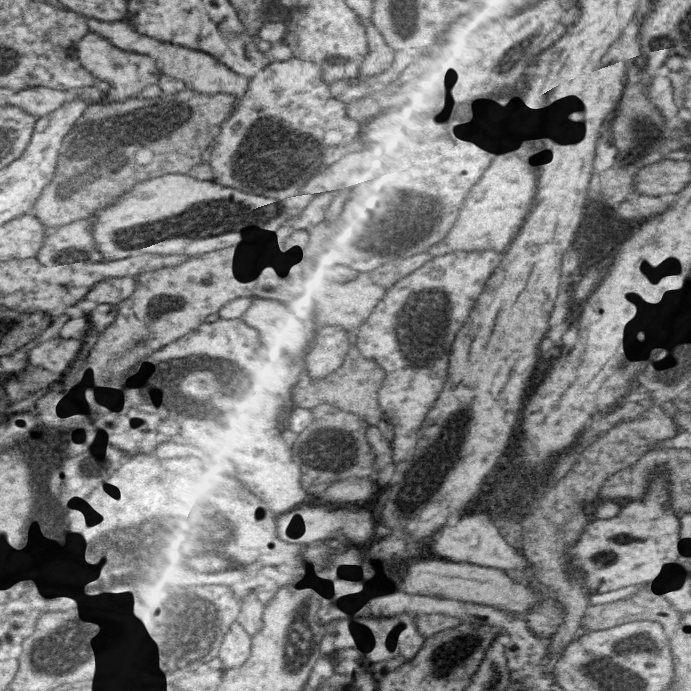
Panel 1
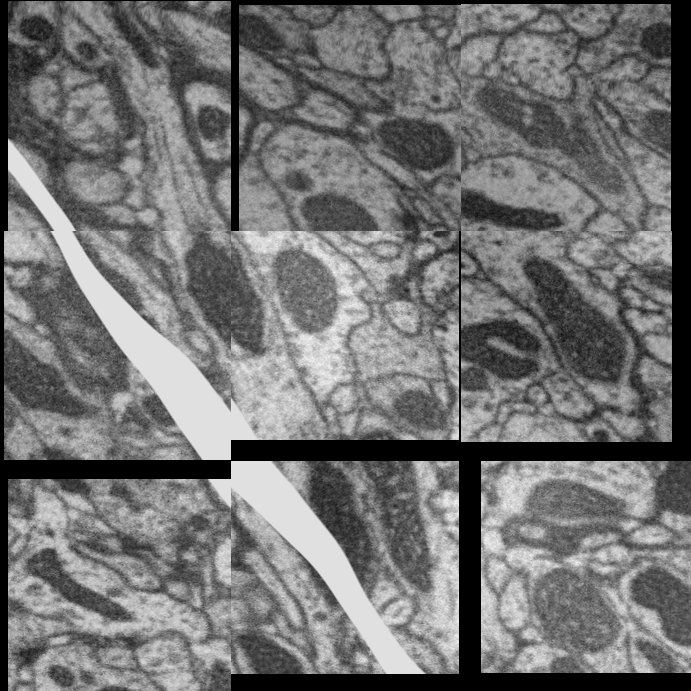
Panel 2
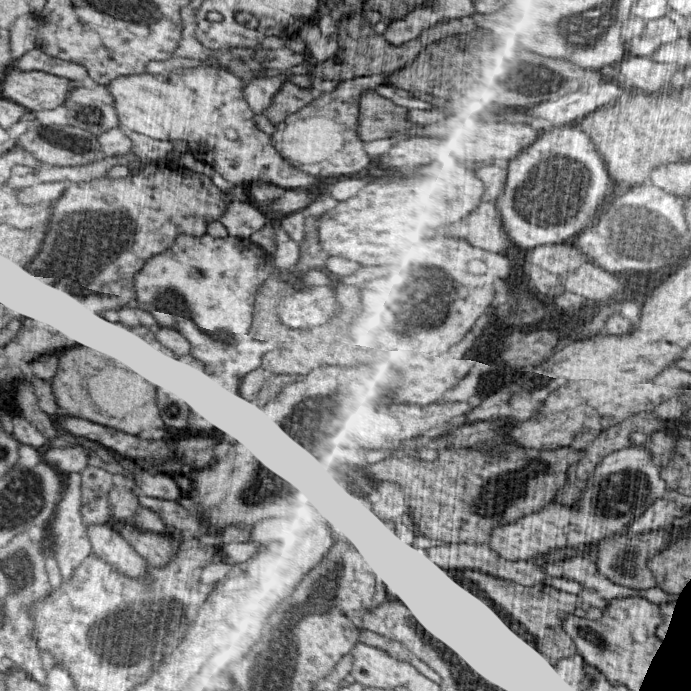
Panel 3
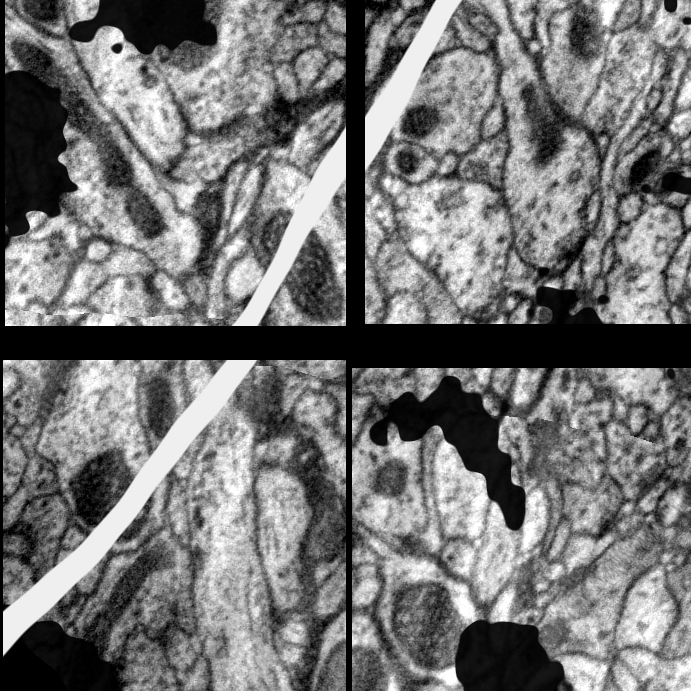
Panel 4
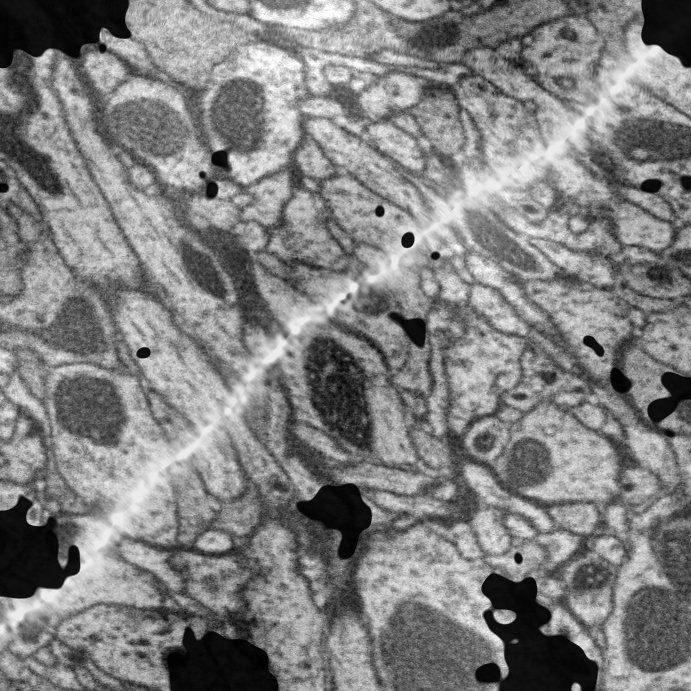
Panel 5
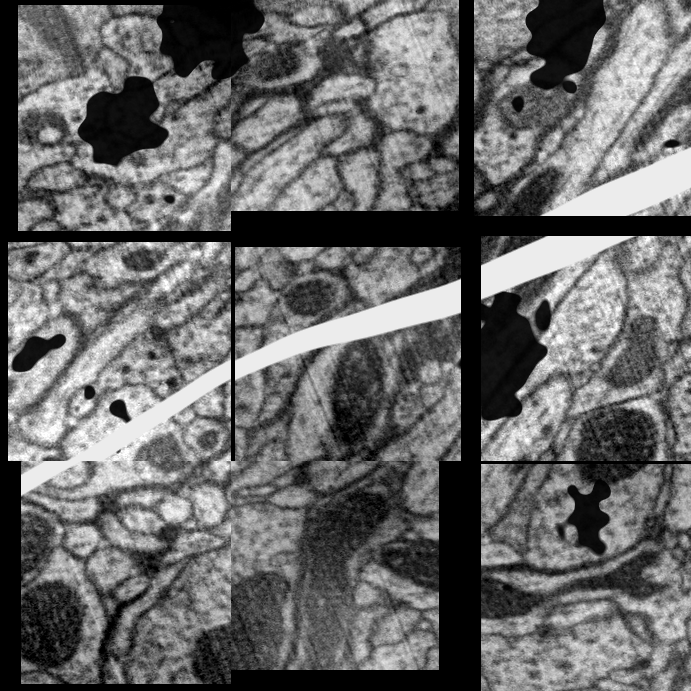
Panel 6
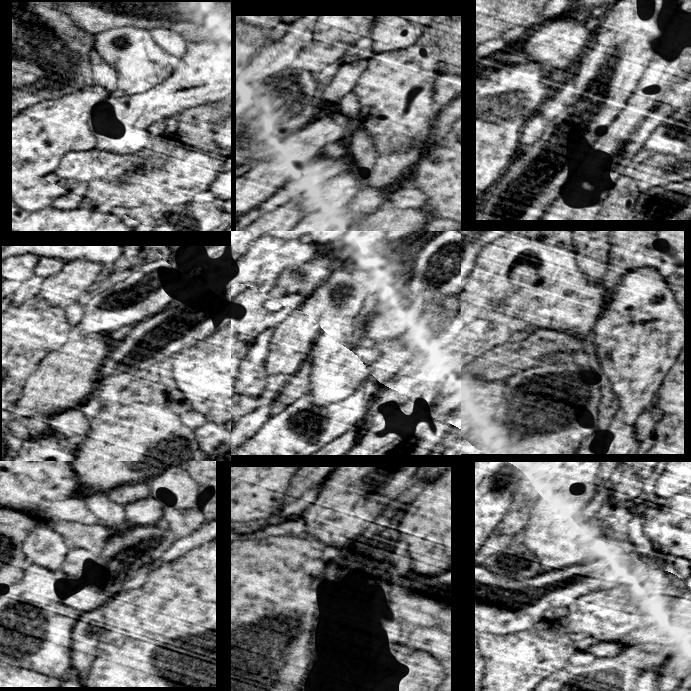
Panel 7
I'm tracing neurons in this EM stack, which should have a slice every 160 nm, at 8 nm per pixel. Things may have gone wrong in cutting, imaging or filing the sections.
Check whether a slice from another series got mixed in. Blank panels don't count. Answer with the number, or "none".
none

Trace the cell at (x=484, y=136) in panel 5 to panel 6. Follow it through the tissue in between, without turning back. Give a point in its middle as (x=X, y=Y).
(x=188, y=138)

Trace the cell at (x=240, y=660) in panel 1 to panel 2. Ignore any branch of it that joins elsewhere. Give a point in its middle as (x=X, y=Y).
(x=514, y=606)

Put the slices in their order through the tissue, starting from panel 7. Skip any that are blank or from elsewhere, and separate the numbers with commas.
7, 6, 5, 4, 3, 2, 1

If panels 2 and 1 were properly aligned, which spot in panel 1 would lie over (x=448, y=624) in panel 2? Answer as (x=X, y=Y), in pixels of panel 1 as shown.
(x=274, y=639)

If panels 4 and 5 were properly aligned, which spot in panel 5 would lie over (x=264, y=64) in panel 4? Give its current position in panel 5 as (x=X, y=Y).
(x=455, y=581)

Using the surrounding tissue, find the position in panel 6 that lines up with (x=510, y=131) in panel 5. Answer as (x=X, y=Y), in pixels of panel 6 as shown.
(x=199, y=125)

